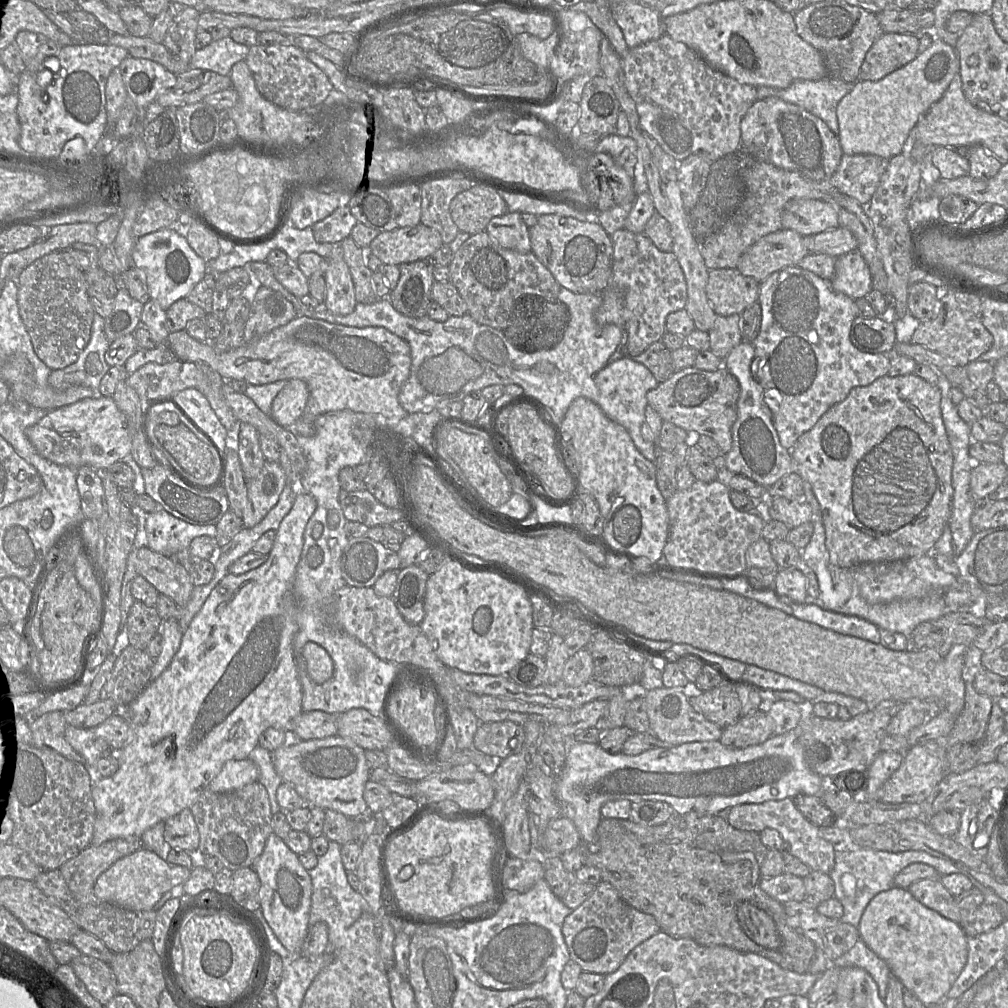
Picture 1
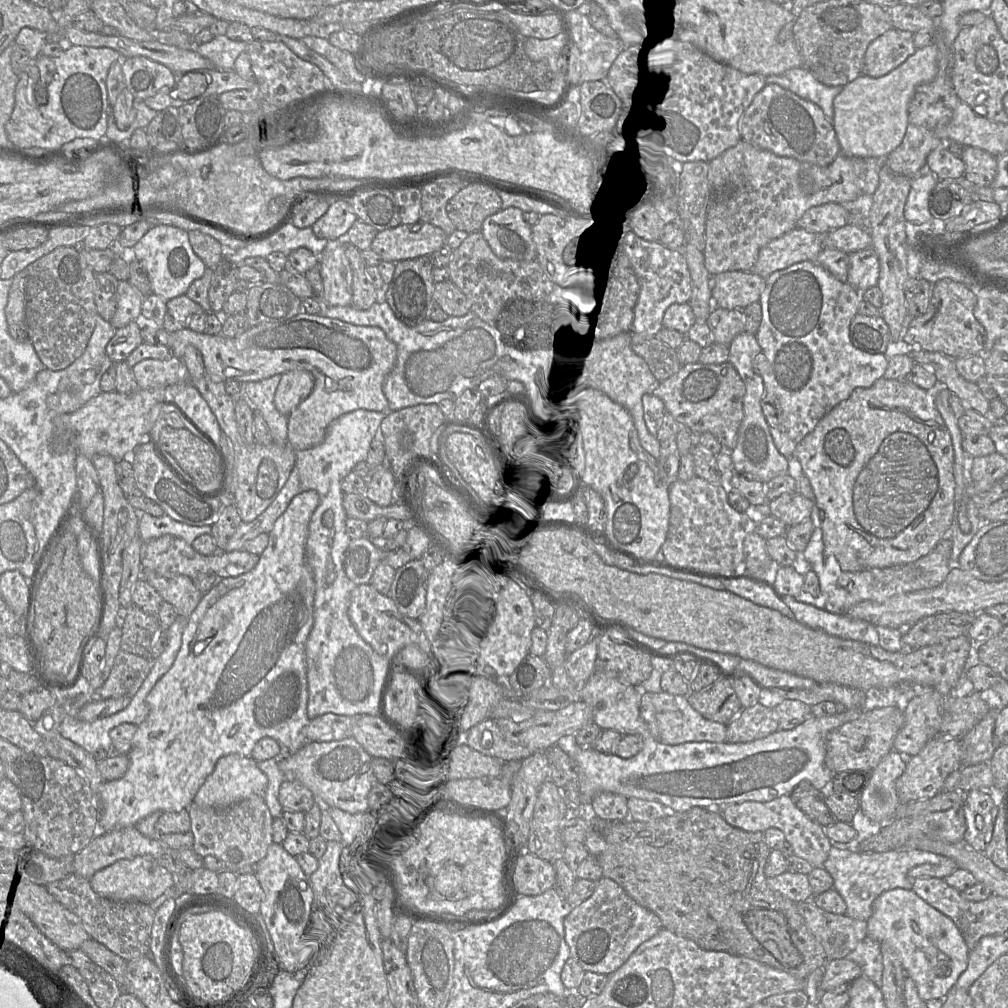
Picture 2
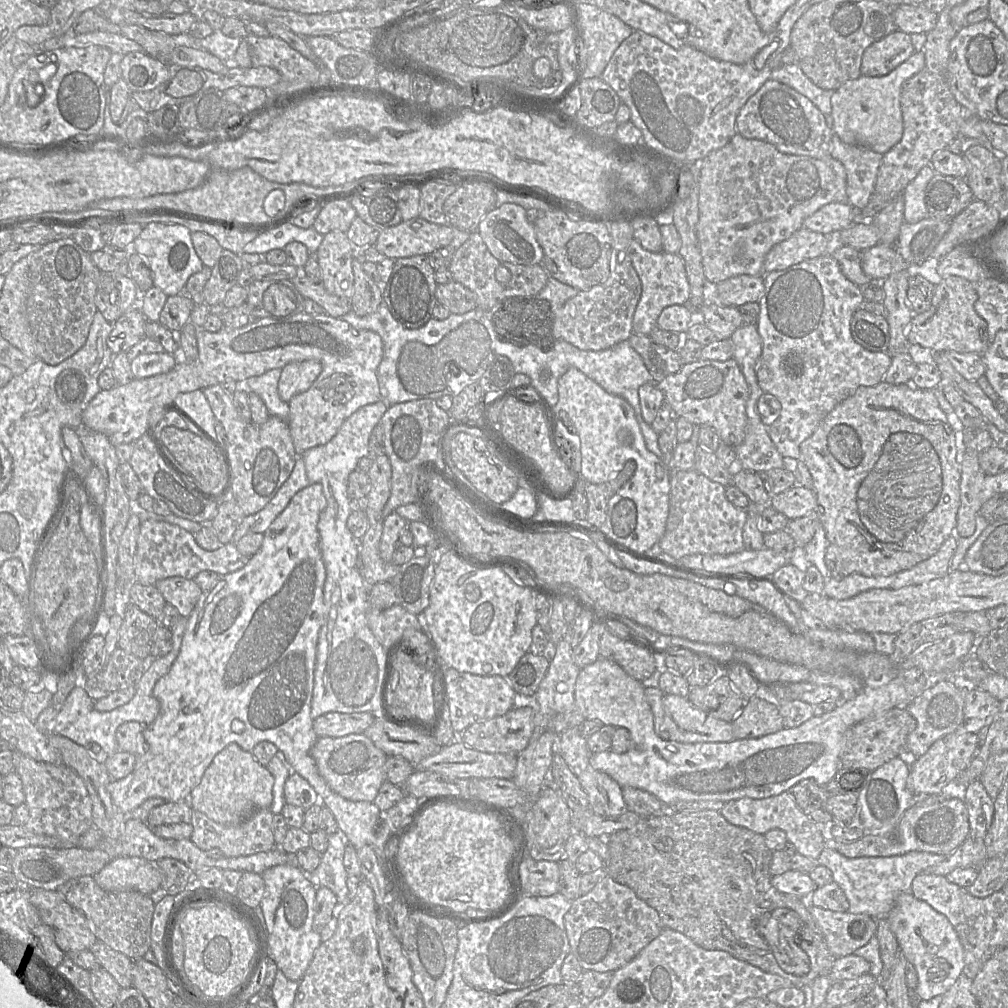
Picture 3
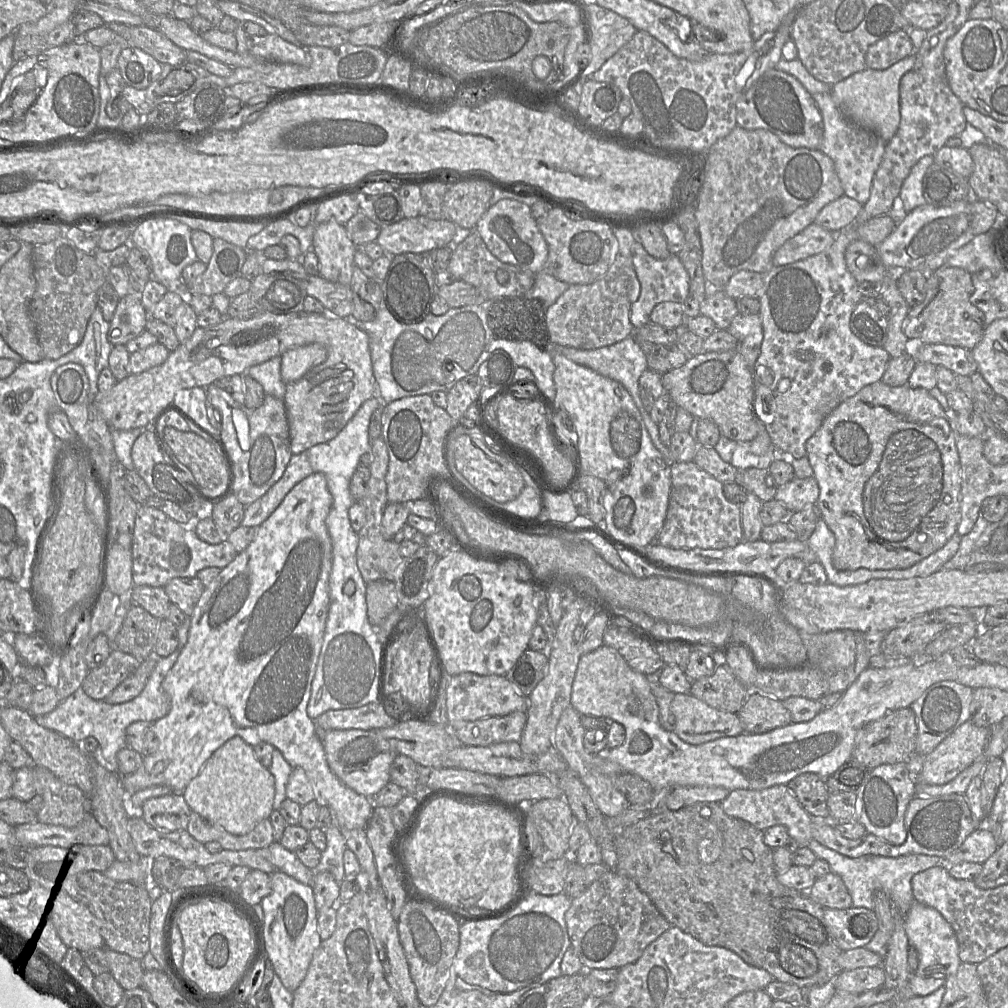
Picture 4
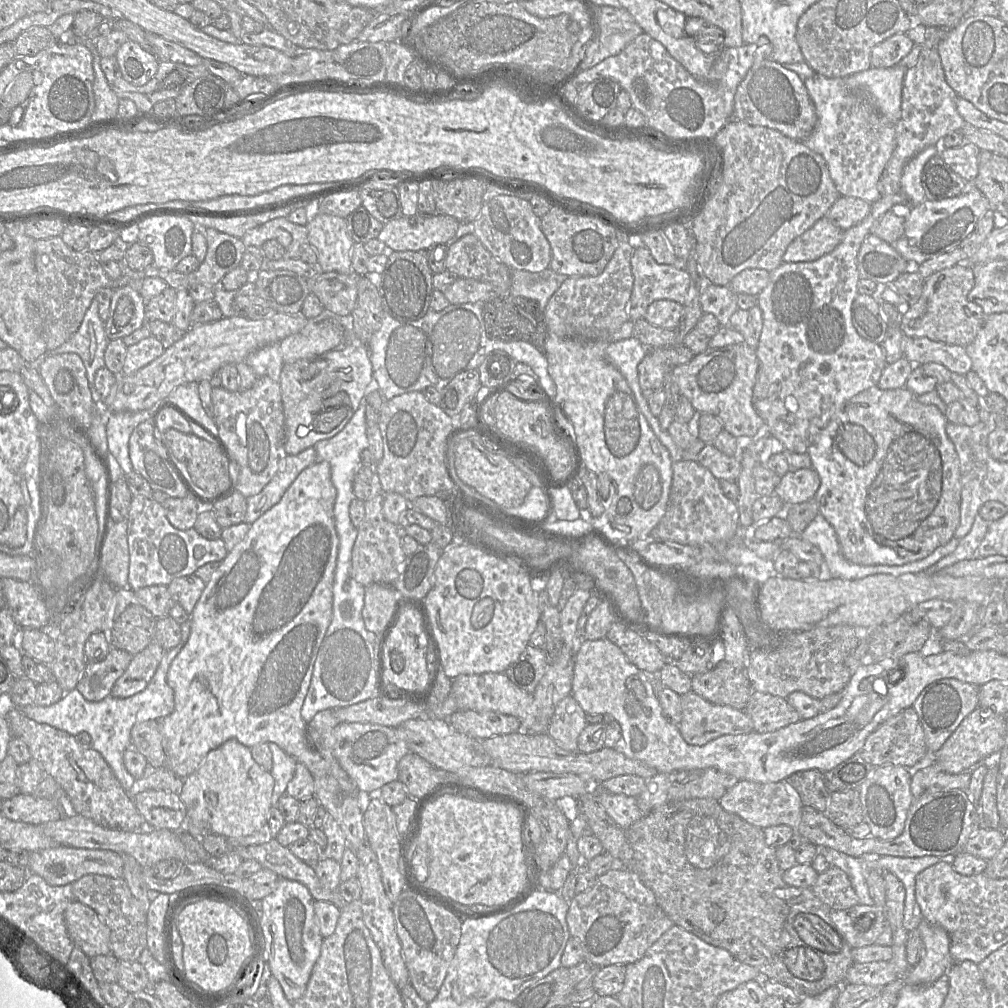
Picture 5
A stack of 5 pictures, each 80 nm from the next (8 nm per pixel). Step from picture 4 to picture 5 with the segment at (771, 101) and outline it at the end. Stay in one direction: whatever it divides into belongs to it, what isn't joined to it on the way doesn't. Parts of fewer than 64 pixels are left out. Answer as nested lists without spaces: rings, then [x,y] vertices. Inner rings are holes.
[[[770,59],[755,64],[737,87],[734,117],[752,126],[764,126],[779,131],[793,140],[806,139],[817,124],[814,104],[801,78]]]

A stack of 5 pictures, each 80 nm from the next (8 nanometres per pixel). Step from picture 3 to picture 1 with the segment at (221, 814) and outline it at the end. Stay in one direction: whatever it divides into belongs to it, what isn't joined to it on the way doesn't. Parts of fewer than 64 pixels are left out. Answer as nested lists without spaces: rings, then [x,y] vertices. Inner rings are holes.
[[[250,758],[229,760],[209,783],[208,790],[215,793],[231,792],[247,784],[258,782],[258,778],[259,769]]]

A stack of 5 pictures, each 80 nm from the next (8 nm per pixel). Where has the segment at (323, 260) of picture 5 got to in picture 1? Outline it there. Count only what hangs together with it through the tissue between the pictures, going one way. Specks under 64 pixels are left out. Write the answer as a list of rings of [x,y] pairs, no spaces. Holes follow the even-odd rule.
[[[340,245],[327,259],[324,272],[326,296],[324,304],[334,314],[347,315],[354,311],[357,304],[355,288],[350,269],[345,262]]]

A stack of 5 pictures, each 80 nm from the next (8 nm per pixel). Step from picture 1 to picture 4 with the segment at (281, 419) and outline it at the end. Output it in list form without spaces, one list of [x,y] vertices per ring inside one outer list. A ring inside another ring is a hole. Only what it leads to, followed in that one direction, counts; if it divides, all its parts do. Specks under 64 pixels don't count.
[[[311,343],[287,350],[281,355],[281,378],[285,384],[301,379],[328,356],[325,346]]]

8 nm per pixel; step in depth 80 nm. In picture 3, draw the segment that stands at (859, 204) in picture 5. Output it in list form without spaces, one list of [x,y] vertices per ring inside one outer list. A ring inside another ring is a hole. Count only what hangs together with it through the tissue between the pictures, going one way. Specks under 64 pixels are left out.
[[[832,202],[822,206],[803,222],[802,228],[836,235],[855,222],[855,209],[848,202]]]

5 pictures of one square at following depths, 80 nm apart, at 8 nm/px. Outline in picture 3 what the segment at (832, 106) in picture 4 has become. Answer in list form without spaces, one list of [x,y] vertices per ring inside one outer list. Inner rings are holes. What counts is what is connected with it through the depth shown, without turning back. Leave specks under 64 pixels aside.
[[[834,132],[829,155],[845,167],[847,202],[855,210],[862,210],[874,190],[883,155],[863,146],[846,144]]]

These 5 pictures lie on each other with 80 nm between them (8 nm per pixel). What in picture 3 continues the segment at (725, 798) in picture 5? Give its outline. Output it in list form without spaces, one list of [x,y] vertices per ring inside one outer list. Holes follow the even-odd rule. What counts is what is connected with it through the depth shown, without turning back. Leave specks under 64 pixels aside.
[[[789,791],[767,798],[743,797],[731,800],[725,802],[720,813],[729,823],[762,835],[774,828],[781,829],[785,832],[787,840],[795,846],[796,852],[812,859],[817,860],[822,850],[829,844],[826,828],[819,826],[806,815],[797,806]]]

